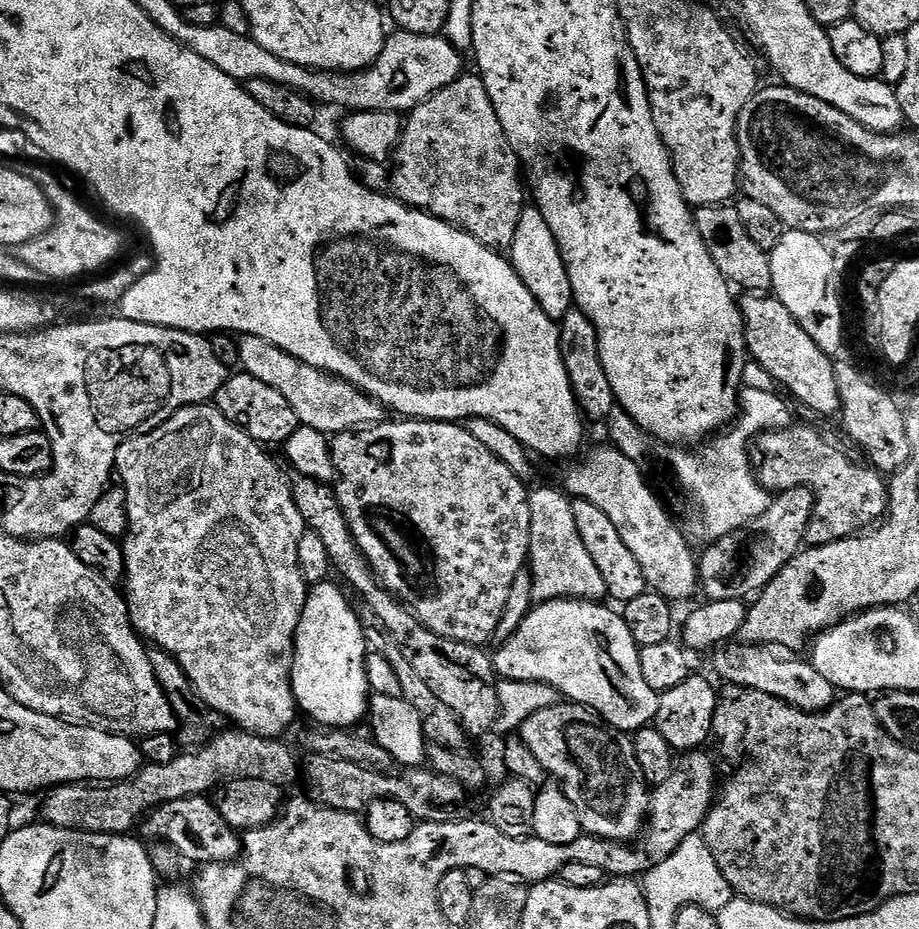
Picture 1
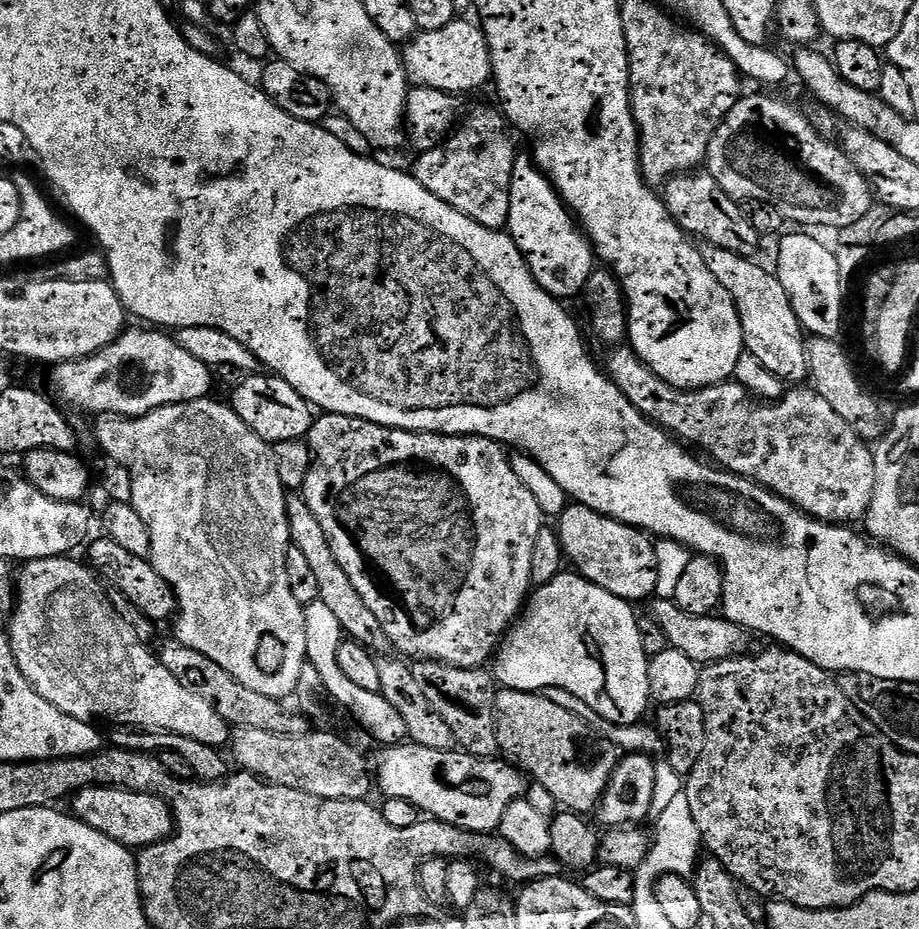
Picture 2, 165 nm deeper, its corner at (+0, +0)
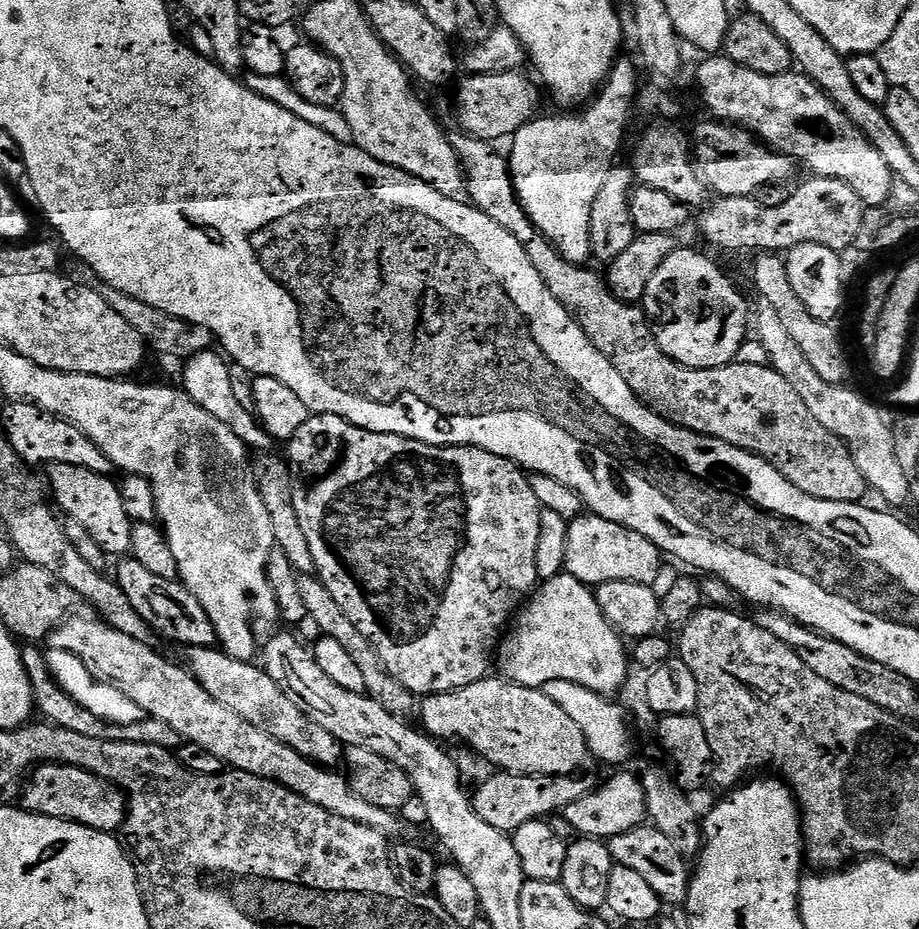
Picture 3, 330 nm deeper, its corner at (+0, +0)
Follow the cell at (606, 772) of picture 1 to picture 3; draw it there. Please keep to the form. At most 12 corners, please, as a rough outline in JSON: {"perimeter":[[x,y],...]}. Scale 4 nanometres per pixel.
{"perimeter":[[503,678],[423,697],[423,731],[519,776],[577,775],[578,723]]}

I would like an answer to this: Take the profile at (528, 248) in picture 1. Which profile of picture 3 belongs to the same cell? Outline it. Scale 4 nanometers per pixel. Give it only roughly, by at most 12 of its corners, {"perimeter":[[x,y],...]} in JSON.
{"perimeter":[[617,59],[579,114],[510,140],[530,222],[587,265],[590,210],[617,163],[636,68]]}

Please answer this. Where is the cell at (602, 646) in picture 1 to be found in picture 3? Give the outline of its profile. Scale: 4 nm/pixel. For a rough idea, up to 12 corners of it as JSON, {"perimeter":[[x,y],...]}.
{"perimeter":[[543,581],[498,645],[503,679],[604,697],[630,656],[595,591]]}

